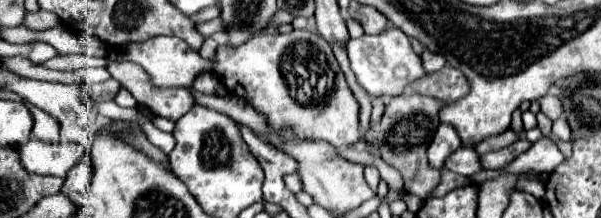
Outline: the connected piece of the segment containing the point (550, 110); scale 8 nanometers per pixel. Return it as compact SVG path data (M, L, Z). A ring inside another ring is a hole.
M544 95L544 99L540 99L538 103L540 103L540 111L542 111L544 115L548 115L552 121L562 115L562 105L560 105L560 101L558 101L556 97Z

